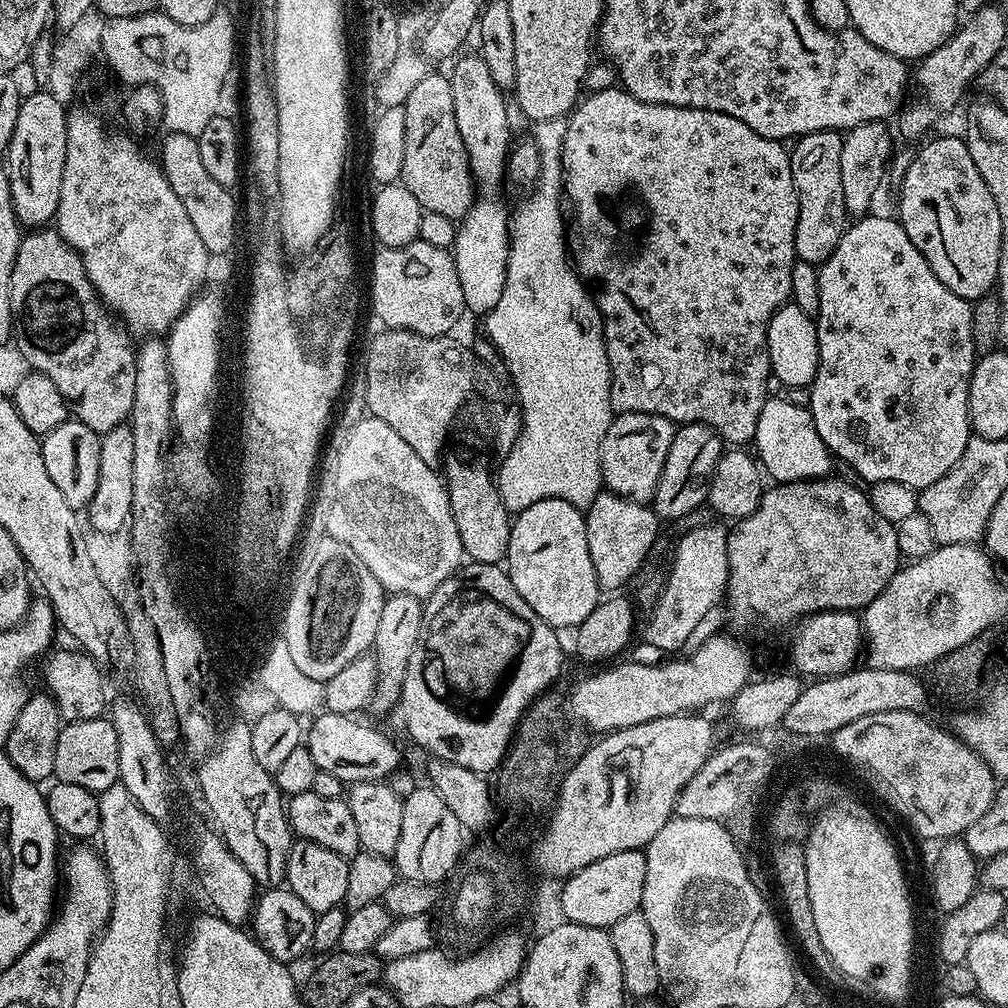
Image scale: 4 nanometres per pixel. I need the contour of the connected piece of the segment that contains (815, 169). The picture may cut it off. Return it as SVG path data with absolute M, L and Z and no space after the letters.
M836 130L812 132L808 136L799 137L795 144L796 149L793 147L790 152L794 186L798 194L798 226L794 234L794 250L797 260L819 266L830 258L830 254L834 254L850 216L842 198L842 136Z

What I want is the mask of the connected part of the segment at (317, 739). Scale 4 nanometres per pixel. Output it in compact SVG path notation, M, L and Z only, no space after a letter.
M321 711L315 717L312 728L306 732L306 747L313 756L319 771L334 774L336 778L351 786L371 780L387 781L388 775L400 764L400 752L390 737L371 728L359 715L347 712Z

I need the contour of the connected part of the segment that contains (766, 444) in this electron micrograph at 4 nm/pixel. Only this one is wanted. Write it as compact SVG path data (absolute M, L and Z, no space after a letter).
M769 398L764 401L762 414L758 414L754 452L763 471L781 484L799 480L823 480L831 473L828 471L834 465L834 457L826 442L822 442L822 434L818 434L811 412L803 403L795 404L792 400Z

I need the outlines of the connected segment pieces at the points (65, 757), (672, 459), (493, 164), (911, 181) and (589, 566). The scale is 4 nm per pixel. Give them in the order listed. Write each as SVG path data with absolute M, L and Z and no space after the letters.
M111 719L73 720L65 723L58 734L58 746L54 750L54 776L59 782L70 782L74 786L82 786L94 793L105 792L120 779L118 770L118 734L114 730Z
M682 424L677 427L674 442L670 442L670 454L666 454L666 466L662 466L662 474L650 505L661 521L677 520L707 501L708 486L725 451L725 441L710 426Z
M478 54L473 56L461 55L455 61L455 68L450 72L449 80L454 93L454 116L457 119L458 132L462 142L466 146L472 179L476 181L477 197L472 203L463 220L459 221L456 230L456 242L454 255L456 258L456 269L458 270L458 282L462 282L462 298L465 309L472 312L477 318L487 316L494 306L498 306L498 298L502 298L502 290L506 286L506 270L508 269L508 245L510 243L510 208L504 205L500 197L500 191L504 188L504 176L506 180L506 169L510 164L510 118L508 108L504 100L503 89L497 86L486 62Z
M956 135L931 140L904 172L898 219L930 270L938 274L938 282L946 290L954 290L958 298L975 302L996 287L998 254L1002 254L1002 218L998 218L994 194L982 182L982 174L978 174L964 139Z
M550 498L534 502L526 510L515 513L510 530L510 542L506 557L506 571L514 582L514 590L526 598L526 606L552 628L575 630L602 600L602 589L594 574L594 562L590 562L590 542L586 542L585 513L570 502Z

